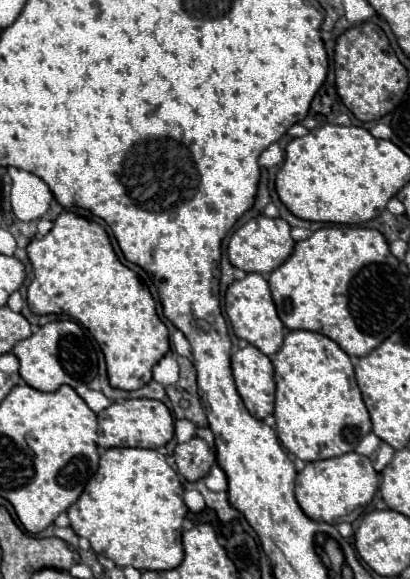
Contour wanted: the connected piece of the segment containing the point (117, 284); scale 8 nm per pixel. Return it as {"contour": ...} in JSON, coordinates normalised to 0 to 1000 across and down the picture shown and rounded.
{"contour":[[[156,364],[107,409],[68,420],[63,434],[83,461],[83,485],[68,496],[78,541],[161,544],[200,558],[254,606],[273,668],[322,675],[366,661],[371,634],[415,606],[410,565],[390,554],[361,496],[283,444],[259,396]]]}

